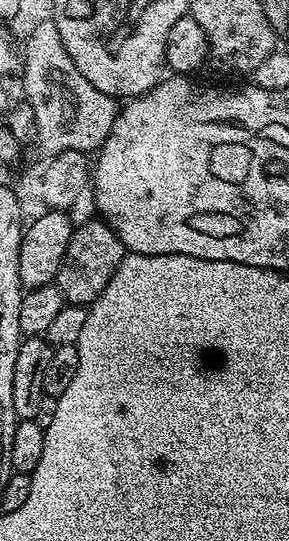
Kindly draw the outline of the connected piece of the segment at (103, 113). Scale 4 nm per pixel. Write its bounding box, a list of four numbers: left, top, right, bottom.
[22,19,117,156]

